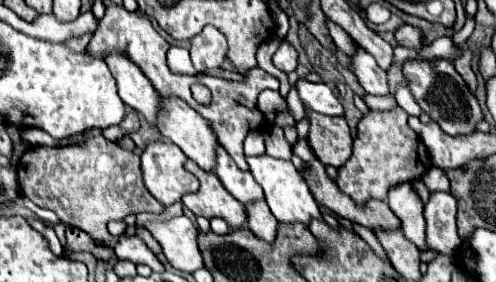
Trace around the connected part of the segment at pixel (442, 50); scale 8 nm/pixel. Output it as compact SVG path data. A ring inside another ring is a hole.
M441 36L441 38L437 38L431 46L423 48L423 50L421 50L421 56L423 56L423 58L447 58L449 62L453 62L453 60L459 58L459 54L461 54L461 48L455 48L453 44L455 44L455 42L453 42L451 36Z

